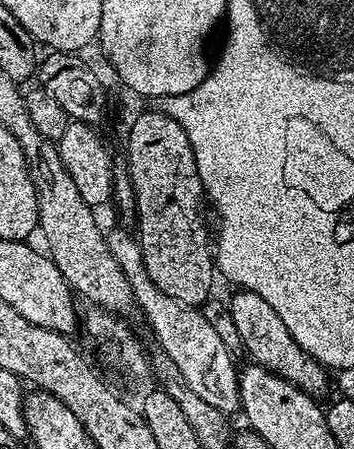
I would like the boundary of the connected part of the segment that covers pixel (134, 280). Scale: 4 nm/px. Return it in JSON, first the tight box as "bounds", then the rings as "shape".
{"bounds":[106,229,241,415],"shape":[[[115,229],[112,233],[106,234],[106,239],[109,251],[113,251],[113,259],[117,259],[121,271],[125,271],[125,279],[129,279],[129,287],[133,287],[136,306],[141,313],[147,316],[147,321],[151,324],[152,331],[155,332],[154,340],[163,348],[165,355],[169,355],[169,359],[173,359],[173,363],[177,363],[177,371],[181,371],[183,384],[189,391],[193,391],[193,395],[205,399],[205,403],[209,403],[209,407],[217,407],[217,411],[228,415],[238,414],[241,409],[239,403],[240,370],[237,365],[235,369],[235,361],[231,358],[234,357],[233,351],[229,347],[225,347],[225,343],[221,343],[221,335],[217,335],[217,331],[213,331],[209,319],[205,319],[205,315],[196,306],[186,305],[179,302],[178,299],[165,295],[161,291],[161,287],[157,287],[157,283],[153,283],[153,279],[149,279],[149,271],[145,271],[143,252],[138,240],[132,234],[130,237],[125,230]]]}

